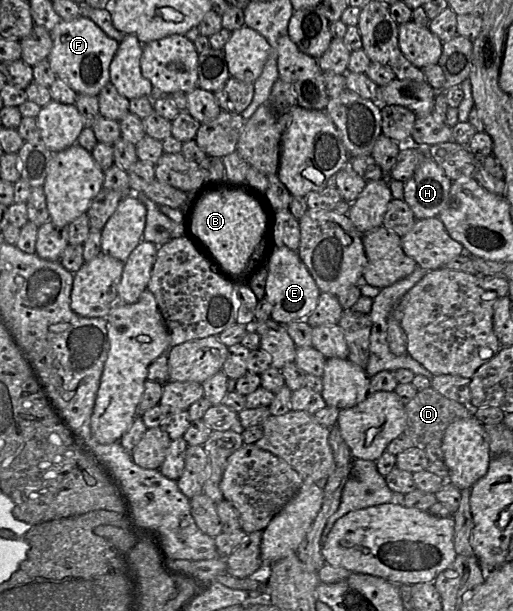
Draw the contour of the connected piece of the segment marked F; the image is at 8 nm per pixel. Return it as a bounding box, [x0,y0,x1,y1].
[48,16,119,96]

